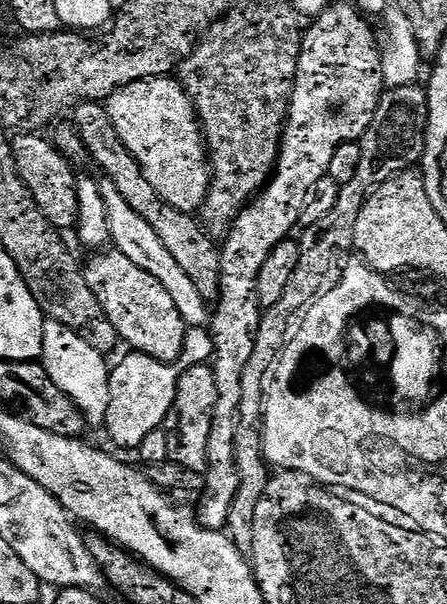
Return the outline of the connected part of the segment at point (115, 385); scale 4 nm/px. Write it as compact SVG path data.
M204 326L186 329L183 352L178 356L176 364L160 362L146 354L129 352L129 355L109 372L111 400L107 404L104 433L109 433L109 438L115 445L136 451L143 444L143 440L151 436L153 430L164 427L165 417L171 412L182 370L206 365L212 356L213 335Z

